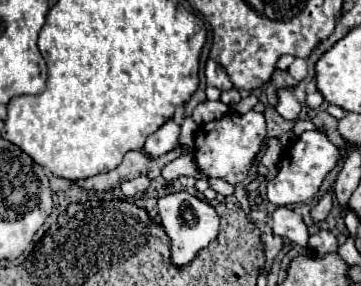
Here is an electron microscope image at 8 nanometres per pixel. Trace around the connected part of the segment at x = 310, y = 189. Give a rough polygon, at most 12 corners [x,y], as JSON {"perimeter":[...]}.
{"perimeter":[[304,132],[268,182],[274,206],[310,200],[336,166],[336,146]]}

